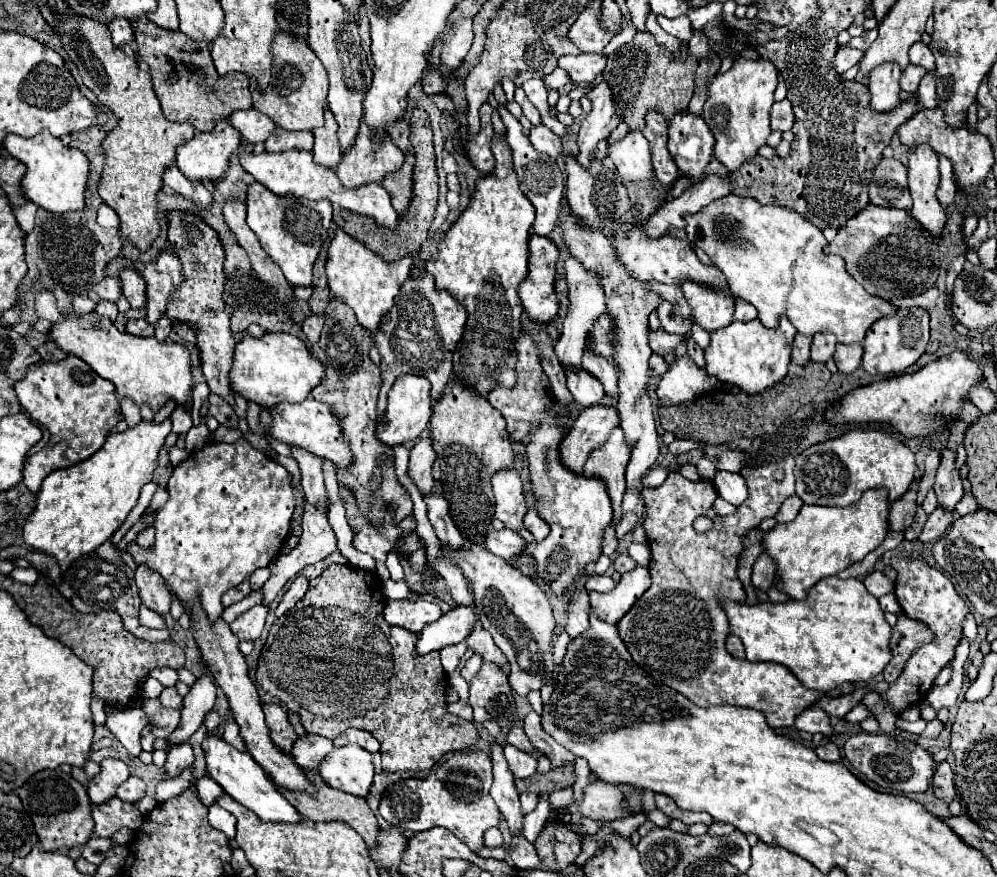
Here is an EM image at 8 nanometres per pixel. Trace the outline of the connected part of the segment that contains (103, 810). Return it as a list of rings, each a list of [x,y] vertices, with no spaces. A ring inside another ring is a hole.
[[[119,797],[107,801],[105,805],[93,805],[91,815],[95,819],[97,837],[113,837],[123,827],[137,831],[143,823],[143,815],[139,813],[137,805],[121,801]]]

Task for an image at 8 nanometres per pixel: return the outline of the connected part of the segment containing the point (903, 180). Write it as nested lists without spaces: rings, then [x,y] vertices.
[[[897,159],[879,161],[869,185],[869,199],[879,207],[895,207],[909,211],[913,199],[907,185],[907,167]]]

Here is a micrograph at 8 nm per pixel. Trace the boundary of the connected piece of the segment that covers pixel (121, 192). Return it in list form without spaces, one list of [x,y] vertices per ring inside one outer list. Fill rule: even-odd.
[[[53,11],[53,15],[55,27],[69,57],[79,67],[83,83],[95,93],[99,103],[109,107],[117,117],[117,127],[107,133],[103,141],[107,167],[99,181],[99,195],[119,215],[121,235],[137,249],[149,251],[161,233],[157,195],[163,187],[163,173],[175,163],[177,147],[193,139],[195,127],[165,119],[149,73],[143,73],[137,67],[133,47],[115,47],[107,25],[97,25],[97,21],[89,21],[87,17],[57,11]]]

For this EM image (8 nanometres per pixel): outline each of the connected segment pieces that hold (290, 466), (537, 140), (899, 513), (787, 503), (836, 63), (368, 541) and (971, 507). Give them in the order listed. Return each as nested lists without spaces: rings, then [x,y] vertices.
[[[277,455],[277,461],[281,463],[292,476],[292,485],[296,485],[301,481],[301,474],[296,461],[291,457]]]
[[[545,125],[533,127],[533,129],[531,129],[531,135],[529,135],[529,141],[531,141],[531,145],[533,145],[539,153],[549,155],[551,159],[557,159],[557,157],[563,155],[561,139],[559,139],[551,129],[547,129]]]
[[[917,473],[915,483],[911,485],[909,493],[905,493],[905,497],[901,497],[899,501],[895,501],[895,503],[891,505],[891,513],[889,513],[889,533],[899,533],[899,531],[905,531],[907,527],[911,527],[913,515],[915,515],[915,509],[917,509],[915,495],[917,495],[919,479],[921,479],[921,475]]]
[[[791,495],[783,501],[783,505],[779,507],[779,513],[777,513],[777,521],[779,523],[787,523],[787,521],[793,521],[799,513],[799,509],[803,507],[803,501],[797,497],[797,495]]]
[[[841,49],[841,51],[837,51],[837,55],[835,55],[835,59],[833,59],[833,69],[835,69],[835,73],[841,75],[841,73],[845,73],[847,69],[851,69],[853,65],[857,65],[859,57],[861,57],[861,51],[857,51],[857,49]]]
[[[409,517],[401,523],[401,527],[393,527],[393,525],[385,525],[385,527],[373,527],[373,525],[365,525],[353,539],[353,545],[363,551],[369,553],[371,557],[375,557],[377,561],[377,575],[381,577],[381,581],[389,579],[389,571],[385,567],[385,555],[393,549],[395,545],[395,537],[401,531],[411,531],[415,529],[415,519]]]
[[[965,495],[965,497],[957,503],[955,513],[957,513],[959,517],[963,517],[963,515],[971,515],[971,513],[975,513],[977,509],[979,509],[979,505],[977,505],[975,497],[973,497],[973,495]]]

